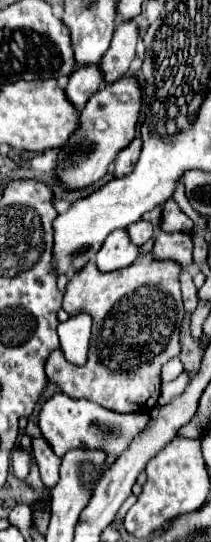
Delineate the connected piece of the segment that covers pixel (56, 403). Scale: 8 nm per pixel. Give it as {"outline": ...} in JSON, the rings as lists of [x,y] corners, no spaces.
{"outline":[[[54,394],[50,400],[46,400],[38,416],[42,436],[50,442],[58,456],[64,456],[70,448],[80,446],[100,448],[108,452],[108,466],[116,460],[116,456],[120,456],[120,452],[124,452],[124,448],[128,448],[128,444],[140,432],[140,428],[146,428],[148,420],[148,414],[118,414],[88,400],[72,400],[66,394]]]}

